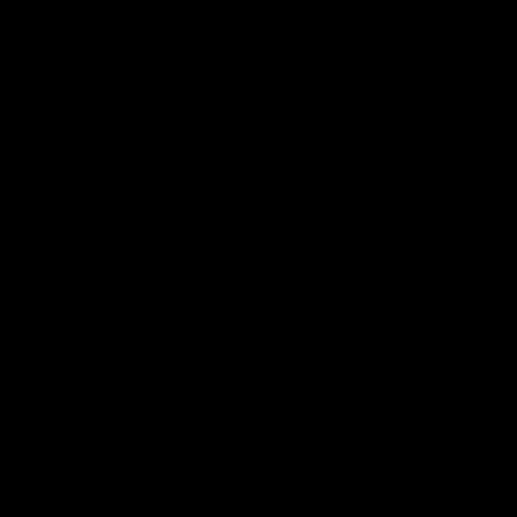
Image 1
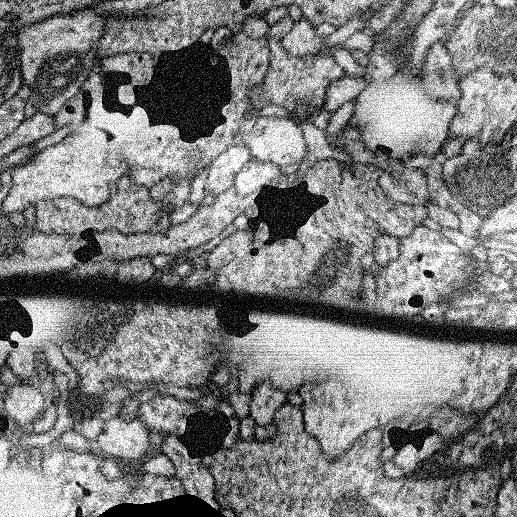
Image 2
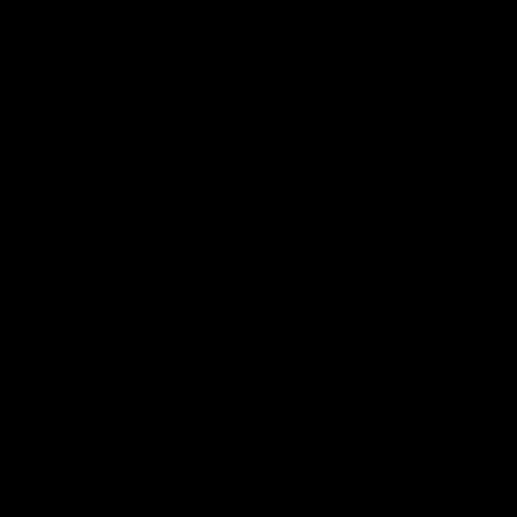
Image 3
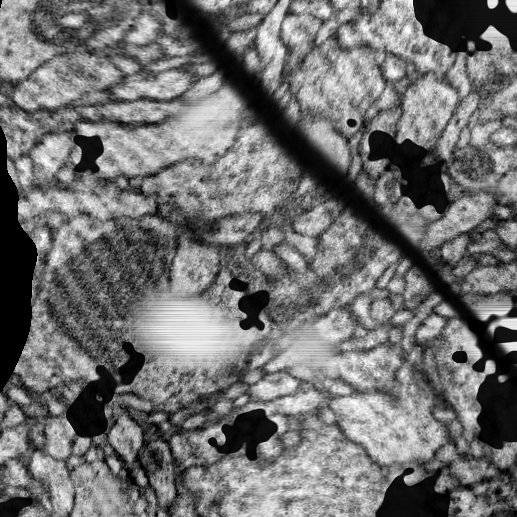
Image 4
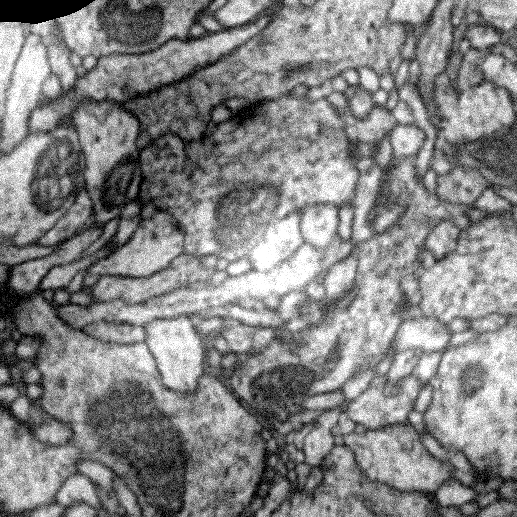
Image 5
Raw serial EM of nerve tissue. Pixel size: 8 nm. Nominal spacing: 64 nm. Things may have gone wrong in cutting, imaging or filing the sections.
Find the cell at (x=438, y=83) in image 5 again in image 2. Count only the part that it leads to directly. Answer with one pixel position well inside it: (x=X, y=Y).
(x=437, y=78)

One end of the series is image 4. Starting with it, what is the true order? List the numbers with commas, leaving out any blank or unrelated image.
4, 2, 5

